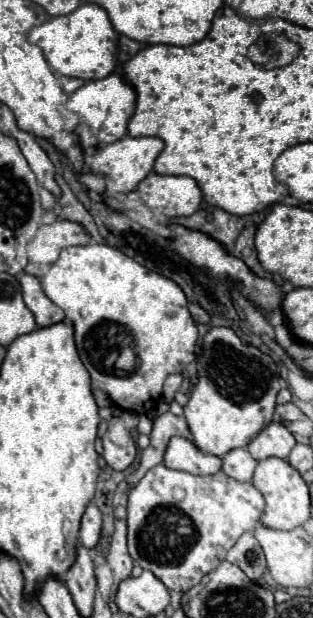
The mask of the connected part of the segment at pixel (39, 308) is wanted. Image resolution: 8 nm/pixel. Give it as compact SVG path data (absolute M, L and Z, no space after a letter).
M20 275L20 285L22 285L22 295L24 295L24 303L26 307L34 313L38 327L50 327L54 323L64 321L64 311L54 305L42 291L38 277L34 275Z

